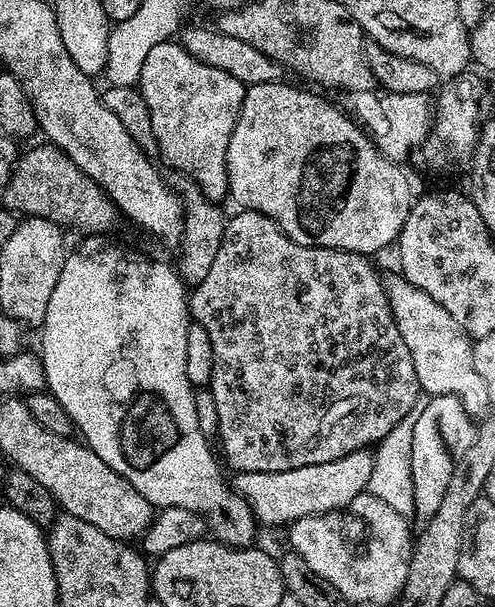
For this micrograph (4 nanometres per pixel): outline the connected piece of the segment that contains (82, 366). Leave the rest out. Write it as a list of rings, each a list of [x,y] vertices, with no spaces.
[[[98,235],[87,236],[85,241],[86,245],[80,246],[79,249],[71,248],[69,252],[67,252],[66,262],[60,271],[60,279],[56,279],[56,287],[52,290],[52,299],[48,299],[48,311],[44,315],[44,319],[40,326],[40,332],[42,332],[42,349],[40,348],[40,356],[43,365],[43,375],[46,376],[45,388],[48,390],[50,396],[57,399],[58,405],[60,407],[64,407],[64,411],[68,411],[68,415],[72,419],[75,430],[80,434],[81,440],[85,442],[85,444],[89,445],[92,451],[96,451],[96,455],[100,455],[100,459],[104,459],[104,463],[108,463],[108,467],[112,467],[112,471],[116,471],[120,475],[124,475],[124,479],[128,479],[128,483],[132,483],[132,487],[136,487],[136,491],[140,491],[140,495],[144,495],[144,499],[148,499],[148,503],[150,505],[157,507],[159,510],[180,507],[181,509],[187,509],[188,511],[197,513],[199,516],[204,518],[209,532],[212,534],[213,540],[220,541],[223,545],[233,545],[235,547],[253,546],[255,544],[254,528],[256,528],[254,512],[248,507],[245,497],[242,497],[239,493],[235,493],[233,488],[231,488],[227,482],[225,485],[225,483],[218,478],[219,458],[216,456],[216,453],[216,458],[214,458],[214,453],[210,450],[211,442],[200,431],[200,423],[196,423],[195,404],[193,403],[193,397],[196,389],[195,386],[190,384],[188,375],[184,371],[184,350],[188,343],[188,327],[192,323],[190,316],[190,303],[188,300],[188,286],[186,282],[182,280],[177,268],[175,268],[171,262],[169,265],[166,261],[153,261],[152,258],[145,257],[142,253],[133,253],[130,249],[109,249],[108,246],[102,245],[103,238]]]

